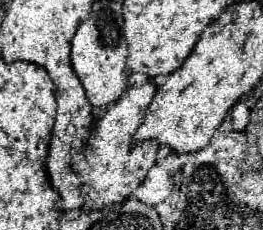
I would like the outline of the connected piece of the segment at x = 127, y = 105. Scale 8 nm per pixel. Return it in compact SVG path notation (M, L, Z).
M146 81L140 87L132 87L132 89L128 89L128 93L124 97L114 101L110 105L110 109L104 113L104 117L98 121L98 127L96 127L98 145L86 145L82 151L82 157L74 163L74 171L94 191L94 193L84 193L84 187L82 187L82 195L84 195L88 209L96 211L102 205L118 203L120 199L124 199L138 187L138 183L142 181L146 171L154 165L154 155L158 149L156 141L150 141L150 139L136 141L134 139L134 133L154 97L156 97L156 89L152 87L150 81Z

